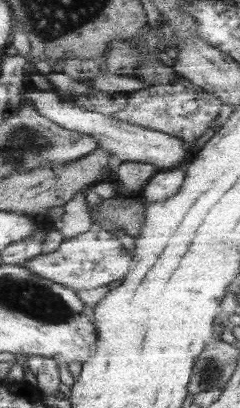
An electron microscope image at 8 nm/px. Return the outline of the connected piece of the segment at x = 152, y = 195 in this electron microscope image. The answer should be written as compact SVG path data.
M186 169L159 170L142 189L147 202L167 200L181 192L186 179Z

